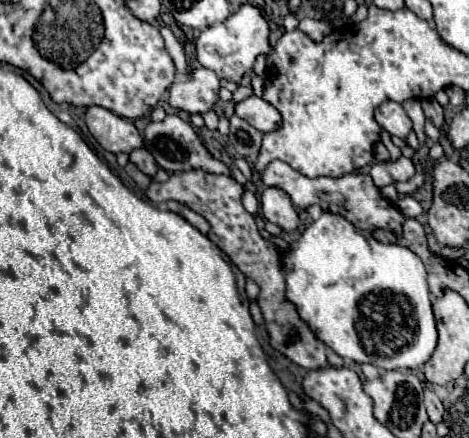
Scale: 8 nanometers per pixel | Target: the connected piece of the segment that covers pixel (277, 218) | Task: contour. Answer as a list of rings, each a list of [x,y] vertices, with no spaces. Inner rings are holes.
[[[266,188],[260,198],[260,204],[264,206],[262,214],[268,222],[280,226],[286,232],[294,232],[298,228],[298,224],[300,224],[298,212],[296,212],[294,204],[290,202],[290,196],[284,190]]]

